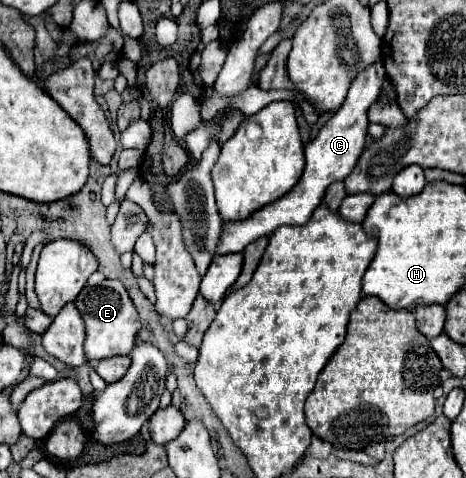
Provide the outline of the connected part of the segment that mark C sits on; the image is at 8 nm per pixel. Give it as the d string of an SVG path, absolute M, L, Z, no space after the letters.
M378 59L372 67L358 73L358 77L354 79L354 85L350 87L350 93L348 93L344 105L318 131L316 139L312 139L304 147L306 167L304 167L304 173L302 173L300 181L284 197L280 197L278 201L262 207L250 219L242 221L242 223L232 223L232 225L222 227L220 243L218 243L218 253L220 255L240 253L248 243L252 243L254 239L258 239L262 235L272 235L272 231L276 231L280 225L304 225L310 219L312 211L320 205L326 187L330 183L344 181L352 173L352 169L356 167L358 157L362 155L362 151L366 147L368 125L370 125L368 109L372 107L372 103L376 103L376 99L382 91L384 79L386 79L386 71L384 71L384 65L382 65L382 59Z

